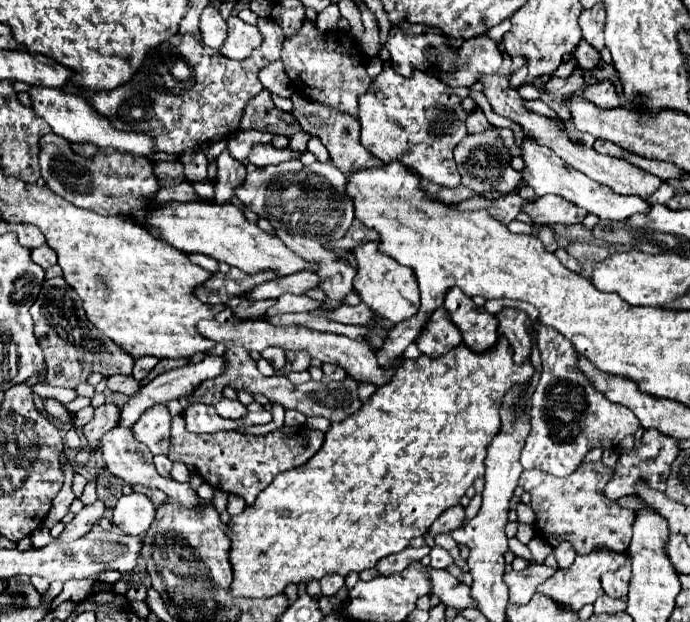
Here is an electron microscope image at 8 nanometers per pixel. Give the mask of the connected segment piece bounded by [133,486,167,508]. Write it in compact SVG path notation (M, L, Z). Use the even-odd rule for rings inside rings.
M133 486L133 490L135 490L135 492L143 492L145 496L149 496L157 508L159 508L159 504L165 504L165 498L167 498L167 496L165 496L163 492L159 492L159 490L155 490L155 488L147 488L147 486Z

